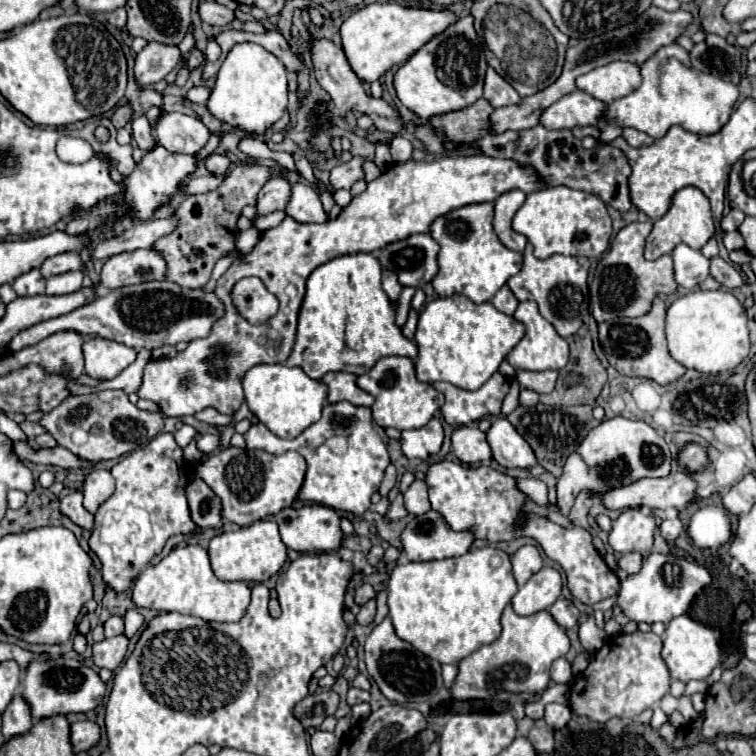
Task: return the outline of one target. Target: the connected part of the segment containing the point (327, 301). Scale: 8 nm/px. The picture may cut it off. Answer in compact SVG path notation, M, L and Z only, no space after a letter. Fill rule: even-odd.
M348 254L338 256L318 266L306 282L306 294L298 314L298 336L288 366L300 366L310 378L320 380L330 370L346 370L352 374L366 374L384 356L416 356L416 344L402 336L402 330L394 324L394 304L382 290L382 268L372 254Z

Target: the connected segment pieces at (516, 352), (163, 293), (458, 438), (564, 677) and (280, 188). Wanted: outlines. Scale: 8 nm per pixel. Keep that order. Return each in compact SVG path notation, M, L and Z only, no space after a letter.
M526 300L522 302L516 312L514 312L514 318L520 320L526 328L526 334L524 338L510 350L510 354L506 356L506 360L516 368L516 370L532 370L532 372L540 372L540 370L562 370L568 362L568 342L556 334L554 326L544 320L538 312L538 306L536 302L532 300Z
M168 280L142 282L136 286L122 286L120 290L108 290L96 296L92 302L68 314L62 314L60 318L50 318L40 324L34 324L18 332L8 348L16 352L34 346L36 342L64 330L64 332L78 332L84 338L100 336L106 340L114 340L140 352L142 348L152 350L166 344L204 338L206 334L210 334L212 324L218 318L222 318L222 314L224 314L224 304L216 298L214 292L204 292L204 288L190 290Z
M460 426L452 432L452 452L464 464L484 464L492 460L486 434L476 426Z
M558 658L552 668L550 668L550 678L556 682L556 684L570 684L572 682L572 668L570 668L570 662L566 658Z
M276 176L272 178L260 192L258 196L258 216L264 216L264 214L270 214L270 212L276 212L276 210L284 210L286 204L288 204L288 198L290 198L290 192L292 190L292 184L290 180L286 180L284 176Z

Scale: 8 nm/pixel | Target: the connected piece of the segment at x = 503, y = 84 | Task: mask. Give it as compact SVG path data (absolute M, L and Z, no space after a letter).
M488 66L486 80L484 80L484 98L494 106L516 106L522 102L522 96L502 78L494 72L494 68Z

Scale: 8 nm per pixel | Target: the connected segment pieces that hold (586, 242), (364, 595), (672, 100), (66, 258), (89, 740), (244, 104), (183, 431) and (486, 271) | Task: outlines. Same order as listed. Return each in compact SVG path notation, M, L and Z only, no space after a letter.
M556 186L528 194L526 202L512 218L512 228L528 238L536 258L548 258L552 254L598 258L610 246L612 218L598 196L568 186Z
M362 584L362 586L358 586L356 588L356 594L354 594L354 600L356 600L356 604L366 604L368 600L372 600L376 596L376 592L374 592L374 588L370 586L370 584Z
M680 44L660 48L648 62L640 66L642 84L632 94L614 100L604 108L602 122L620 128L636 128L652 138L662 138L670 126L682 126L694 134L716 134L730 118L738 100L738 86L724 82L712 74L704 74L690 66L688 50Z
M62 252L56 254L52 258L46 258L44 264L40 266L40 272L44 278L62 274L62 272L70 272L70 270L82 270L82 260L76 252Z
M84 720L84 722L76 722L70 726L70 744L74 752L80 750L90 750L92 744L96 744L100 738L100 728L98 724Z
M236 44L226 60L222 62L216 82L210 90L210 98L206 102L210 114L232 126L242 130L248 136L262 136L274 122L282 118L288 104L288 88L286 88L286 68L284 64L260 44Z
M182 426L180 430L176 430L174 432L174 438L176 438L176 444L180 446L180 448L184 448L184 446L188 446L192 440L194 440L194 436L196 436L196 430L192 428L192 426Z
M466 204L440 218L430 226L430 236L438 242L438 274L432 278L432 288L438 296L464 294L472 302L490 302L494 294L506 284L506 280L520 272L522 254L508 250L492 230L494 204Z

